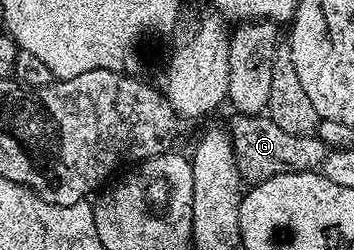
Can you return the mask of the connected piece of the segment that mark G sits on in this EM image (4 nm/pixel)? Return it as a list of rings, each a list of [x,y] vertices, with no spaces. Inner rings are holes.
[[[237,113],[230,119],[229,125],[227,124],[227,132],[233,144],[242,182],[245,183],[266,181],[275,175],[320,170],[327,152],[327,147],[316,135],[291,135],[267,115]]]

